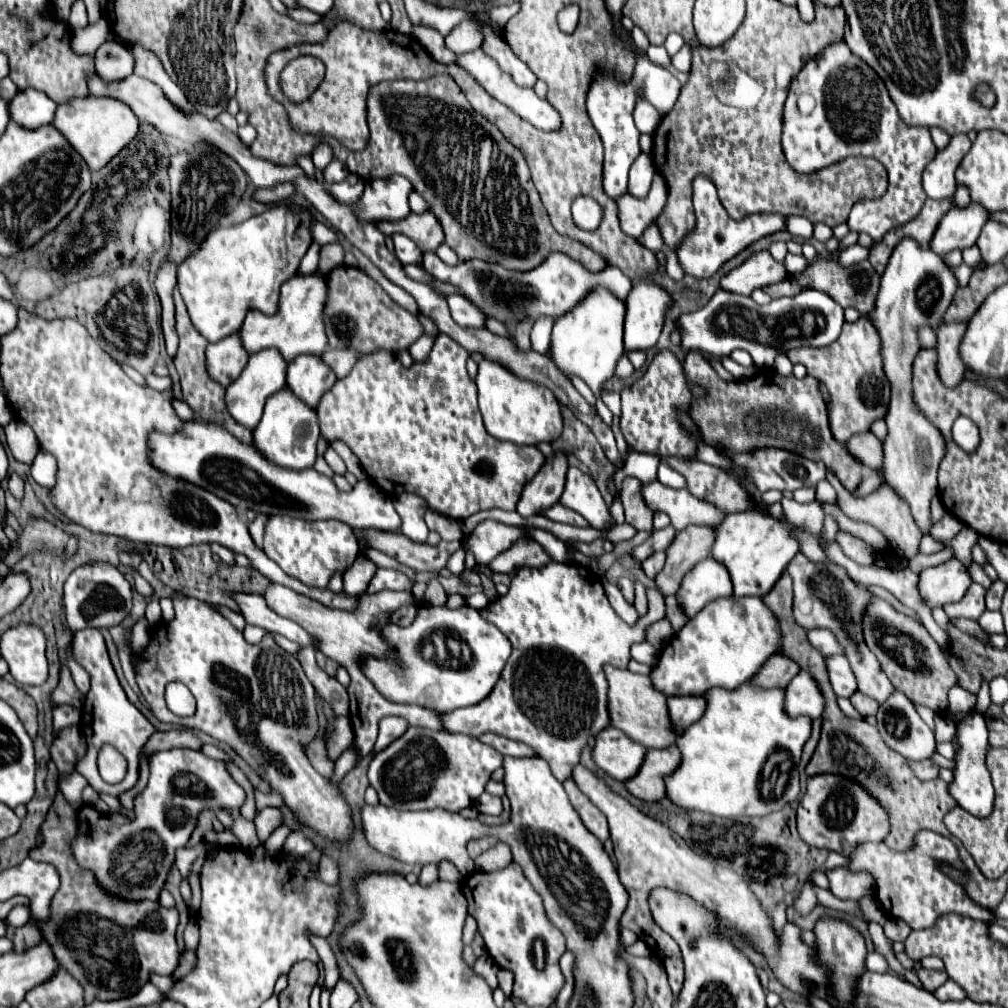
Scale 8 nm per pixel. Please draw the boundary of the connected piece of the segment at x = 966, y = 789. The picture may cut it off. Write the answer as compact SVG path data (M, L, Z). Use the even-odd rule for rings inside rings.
M971 711L961 721L957 721L957 737L959 743L959 753L955 755L957 769L955 769L955 779L949 785L949 791L965 811L976 817L986 818L993 808L993 785L985 765L985 753L989 749L989 741L987 741L987 725L983 715Z

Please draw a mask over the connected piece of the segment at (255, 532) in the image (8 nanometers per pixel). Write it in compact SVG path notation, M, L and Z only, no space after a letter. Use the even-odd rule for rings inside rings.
M259 513L259 515L255 517L255 521L249 523L249 533L251 533L255 545L261 547L261 549L263 549L263 533L265 533L265 523L267 523L267 519L269 519L269 515Z

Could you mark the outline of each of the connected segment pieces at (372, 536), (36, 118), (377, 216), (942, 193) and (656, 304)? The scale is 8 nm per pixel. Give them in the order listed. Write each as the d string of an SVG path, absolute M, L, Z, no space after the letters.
M353 529L357 541L363 541L369 549L377 549L397 559L401 565L407 565L415 571L441 571L453 551L459 549L459 541L441 541L437 547L427 543L413 543L399 533L379 531L379 529Z
M25 89L15 95L15 99L9 103L11 119L19 121L19 125L25 125L27 129L37 129L43 125L53 123L57 103L49 99L45 93L37 93L35 89Z
M403 175L375 179L365 185L365 193L353 203L353 209L357 209L357 215L365 217L365 221L401 221L411 213L411 191L413 185Z
M955 135L951 143L935 155L935 159L923 171L923 189L931 199L949 199L953 197L957 185L953 181L953 173L959 167L961 159L967 155L971 141L967 135Z
M637 283L627 295L627 315L625 315L625 351L645 351L653 347L659 339L659 333L665 323L667 311L673 307L669 293L653 283Z

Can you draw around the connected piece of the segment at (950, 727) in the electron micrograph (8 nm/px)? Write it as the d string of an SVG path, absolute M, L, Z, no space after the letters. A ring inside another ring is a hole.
M935 713L935 739L951 741L955 735L955 721L947 713Z

